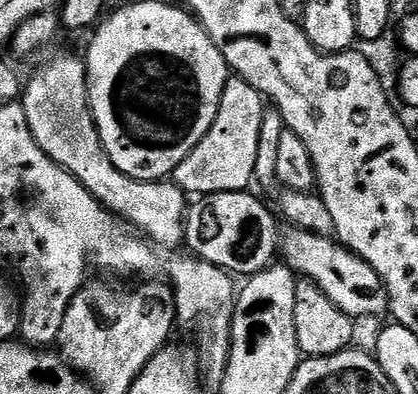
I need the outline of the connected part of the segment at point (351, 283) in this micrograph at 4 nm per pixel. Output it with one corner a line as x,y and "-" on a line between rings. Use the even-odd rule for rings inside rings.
294,229
285,238
285,258
302,279
314,282
349,318
377,318
389,314
389,293
375,268
337,240
324,234

